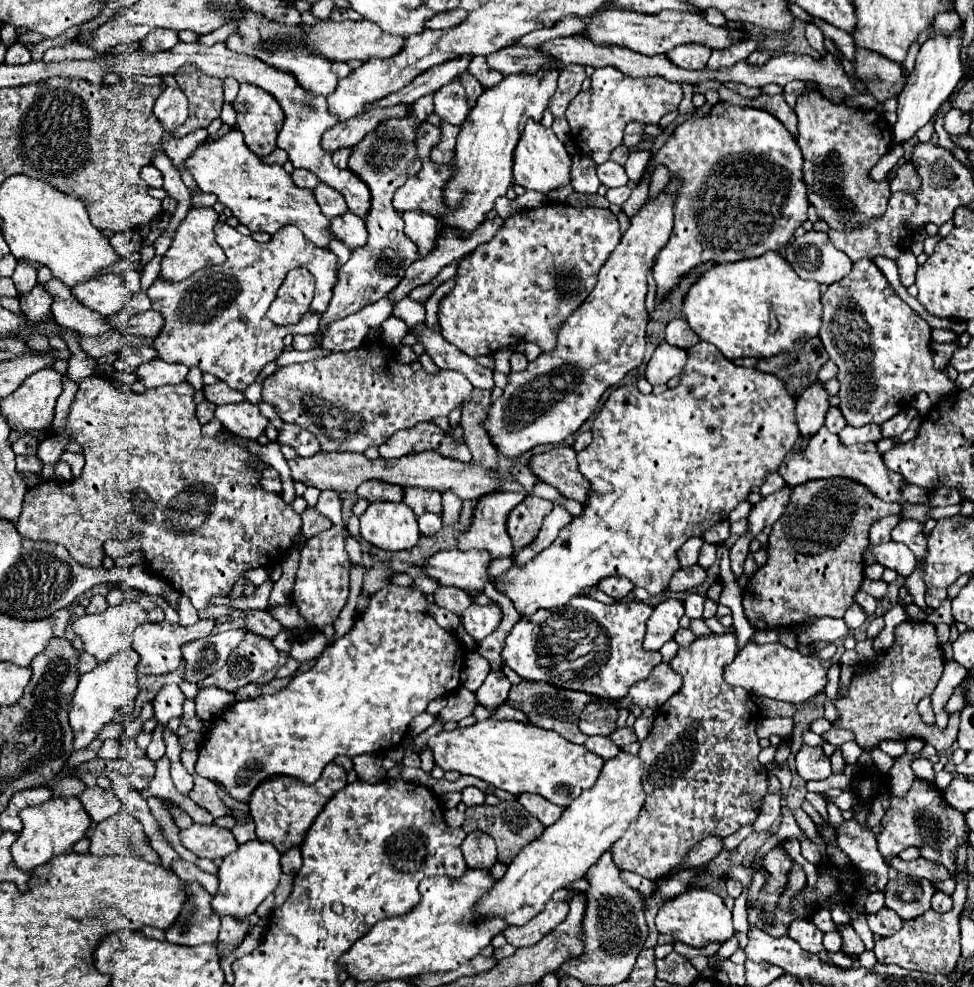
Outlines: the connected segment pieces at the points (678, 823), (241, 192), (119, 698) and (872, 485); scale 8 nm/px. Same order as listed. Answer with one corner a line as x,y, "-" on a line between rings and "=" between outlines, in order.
726,632
726,634
710,634
710,636
698,636
692,644
688,646
680,646
678,648
678,654
672,658
670,666
674,672
678,672
682,676
682,688
680,692
676,692
662,708
660,708
660,714
656,716
654,720
654,726
648,734
648,738
642,742
642,748
640,748
640,758
644,760
646,764
646,780
642,780
644,788
646,788
646,804
642,808
642,812
638,814
638,820
634,820
634,824
630,824
630,828
626,830
626,834
616,840
612,846
610,846
610,852
612,852
612,860
614,864
618,864
620,870
630,870
630,872
636,872
648,880
656,880
658,876
664,876
668,874
670,870
674,870
682,860
686,860
688,852
700,842
704,840
706,836
710,834
716,834
716,836
730,836
732,832
736,832
740,826
744,824
752,824
760,812
760,800
762,796
766,794
766,778
768,778
768,772
766,768
758,762
758,752
762,750
760,744
758,744
758,736
756,736
756,724
760,720
758,716
758,706
756,702
750,698
750,694
744,690
744,688
738,688
738,686
728,686
722,678
722,670
724,670
724,664
728,664
728,660
732,660
736,656
736,650
738,650
738,636
736,632
=
230,128
224,136
216,140
202,142
186,160
184,168
192,174
194,182
202,192
212,192
218,196
226,208
234,212
234,216
246,224
252,232
264,230
268,234
278,232
282,226
296,226
302,234
316,246
328,248
328,220
322,216
314,192
296,188
292,176
278,164
264,164
260,156
254,156
250,148
246,148
242,140
242,132
238,128
=
132,648
132,650
116,652
106,662
98,664
94,670
80,676
78,688
72,698
72,708
70,708
70,726
74,730
74,748
76,750
86,748
96,738
96,734
102,730
104,724
108,724
124,714
132,714
134,700
138,694
138,686
136,686
138,662
140,662
138,652
=
822,426
816,434
812,434
806,440
806,448
800,448
798,444
802,444
802,436
798,438
794,452
790,454
790,460
784,460
778,474
784,478
786,484
790,486
798,486
804,484
808,480
816,480
816,478
832,478
832,476
846,476
852,480
858,480
860,484
866,484
878,498
886,500
886,502
900,502
900,486
904,484
902,476
898,476
896,472
890,472
884,462
880,452
876,450
874,444
858,444
858,446
846,446
840,442
838,434
828,432
826,426

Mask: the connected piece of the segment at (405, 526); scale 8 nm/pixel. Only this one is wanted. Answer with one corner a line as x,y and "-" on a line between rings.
372,502
360,516
362,538
380,550
409,550
417,544
419,532
416,516
404,502

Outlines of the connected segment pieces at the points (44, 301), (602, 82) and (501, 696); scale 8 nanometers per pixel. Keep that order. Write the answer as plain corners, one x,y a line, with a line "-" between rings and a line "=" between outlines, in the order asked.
36,284
28,294
20,296
20,308
30,320
46,320
50,306
52,306
52,296
46,292
44,284
=
604,66
594,70
590,90
576,94
576,98
570,102
566,110
566,120
572,128
572,138
576,140
580,152
592,156
596,164
604,164
610,150
622,144
622,134
628,122
638,120
642,124
658,124
664,114
678,108
680,100
682,86
678,82
670,82
662,76
632,78
618,68
=
490,672
484,680
484,684
478,688
476,698
484,708
496,710
500,704
506,702
510,686
512,684
508,682
508,678
502,672

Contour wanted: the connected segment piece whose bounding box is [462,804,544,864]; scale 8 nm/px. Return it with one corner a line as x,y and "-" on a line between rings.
482,804
466,808
466,822
464,832
482,830
496,840
498,846
498,860
510,864
512,858
534,838
544,832
544,826
530,816
520,804
516,810
498,812
496,808

